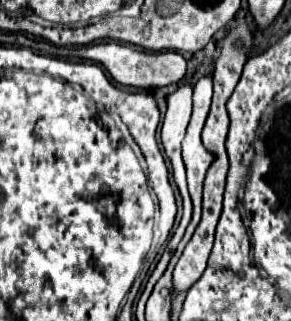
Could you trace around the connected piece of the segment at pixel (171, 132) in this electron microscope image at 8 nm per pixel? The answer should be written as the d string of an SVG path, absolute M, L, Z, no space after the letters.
M185 85L185 87L179 87L173 95L167 97L167 113L165 113L165 119L163 119L163 127L161 127L161 143L163 143L163 149L165 149L165 155L171 163L171 169L173 169L173 179L175 179L175 185L179 187L179 193L181 193L181 199L183 199L183 217L179 221L179 227L175 229L173 237L169 239L167 243L167 251L163 255L163 259L157 263L155 269L159 271L165 271L169 259L171 259L171 253L177 249L177 243L181 241L183 233L185 233L185 227L189 225L191 221L191 197L189 197L189 191L187 191L187 181L185 181L185 167L183 167L183 159L181 159L181 141L185 137L185 129L187 129L187 123L191 119L191 95L193 95L193 87L191 85Z

